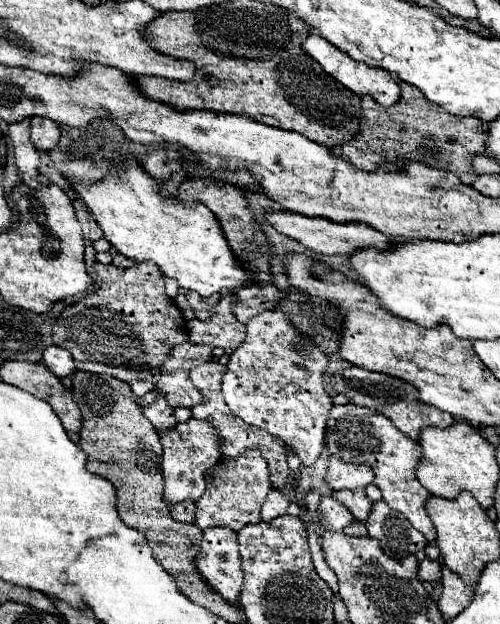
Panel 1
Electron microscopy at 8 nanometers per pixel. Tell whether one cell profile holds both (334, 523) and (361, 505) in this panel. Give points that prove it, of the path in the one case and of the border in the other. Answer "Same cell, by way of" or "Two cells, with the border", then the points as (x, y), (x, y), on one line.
Two cells, with the border (333, 495), (334, 499), (337, 499), (339, 502), (342, 502), (350, 510), (350, 513), (354, 516), (354, 521)

